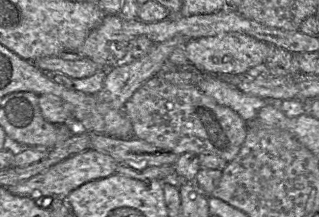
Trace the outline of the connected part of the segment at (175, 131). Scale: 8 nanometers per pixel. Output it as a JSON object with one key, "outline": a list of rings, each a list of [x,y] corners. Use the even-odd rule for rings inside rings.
{"outline":[[[156,75],[140,86],[124,105],[132,123],[133,136],[177,155],[211,153],[227,162],[240,151],[248,122],[231,108],[218,104],[197,87],[180,87]]]}

